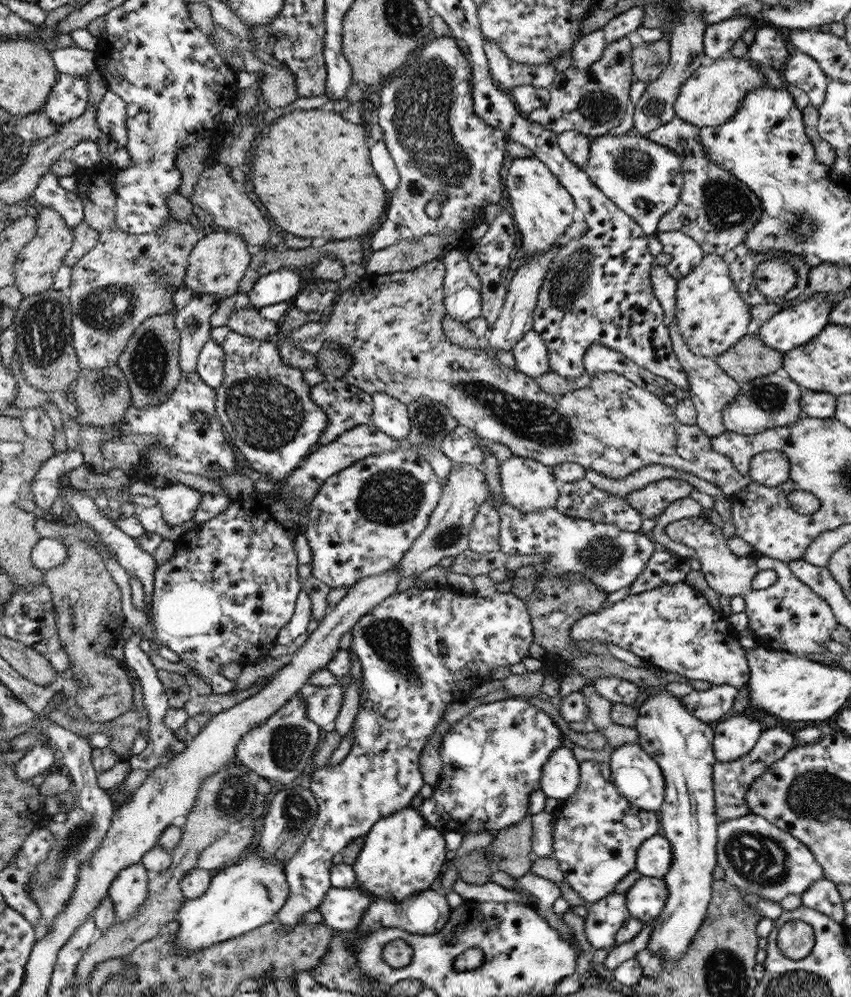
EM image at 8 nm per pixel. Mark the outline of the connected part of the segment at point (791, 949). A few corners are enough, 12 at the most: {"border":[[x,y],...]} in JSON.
{"border":[[802,921],[783,924],[777,947],[792,960],[808,957],[815,932]]}

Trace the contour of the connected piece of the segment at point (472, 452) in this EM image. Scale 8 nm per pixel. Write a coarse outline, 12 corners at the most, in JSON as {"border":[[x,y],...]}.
{"border":[[456,427],[440,449],[454,464],[483,466],[480,441]]}

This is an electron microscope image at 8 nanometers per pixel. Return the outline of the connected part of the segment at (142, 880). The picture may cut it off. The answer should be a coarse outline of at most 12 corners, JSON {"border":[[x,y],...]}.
{"border":[[140,861],[118,873],[107,894],[115,920],[135,918],[150,877]]}

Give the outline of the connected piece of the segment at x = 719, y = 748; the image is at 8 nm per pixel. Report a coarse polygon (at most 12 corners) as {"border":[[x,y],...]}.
{"border":[[744,713],[714,724],[716,761],[738,760],[758,743],[764,726]]}

